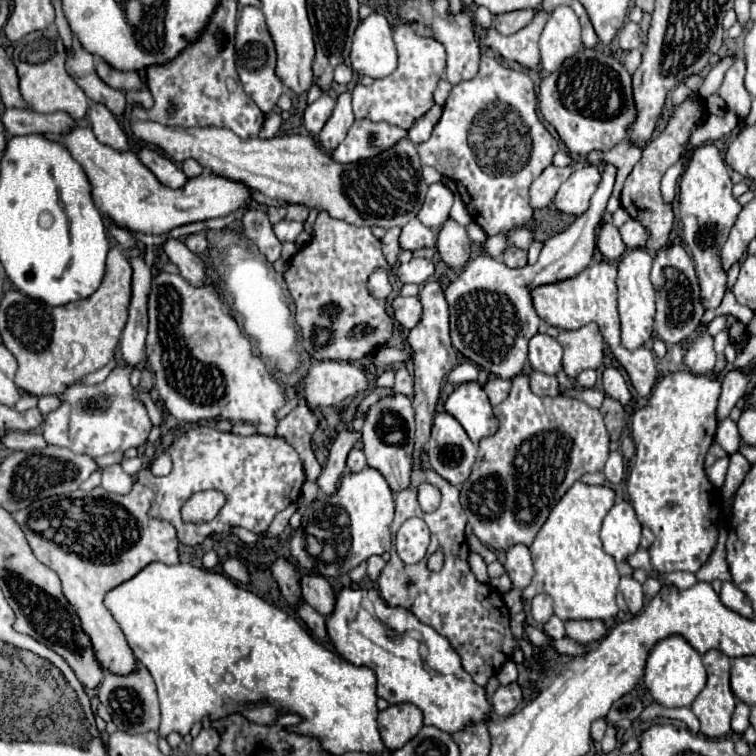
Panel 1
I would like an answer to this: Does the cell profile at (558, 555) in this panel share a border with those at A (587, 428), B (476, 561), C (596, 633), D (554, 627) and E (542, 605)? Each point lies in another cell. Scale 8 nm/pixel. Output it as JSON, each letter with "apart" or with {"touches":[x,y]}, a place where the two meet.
{"A":{"touches":[553,507]},"B":"apart","C":{"touches":[586,619]},"D":{"touches":[559,618]},"E":{"touches":[549,595]}}

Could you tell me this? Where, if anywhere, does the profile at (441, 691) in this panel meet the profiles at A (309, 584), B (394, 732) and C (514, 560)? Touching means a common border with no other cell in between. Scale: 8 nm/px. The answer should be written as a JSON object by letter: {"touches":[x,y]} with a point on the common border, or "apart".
{"A":{"touches":[333,606]},"B":{"touches":[414,704]},"C":"apart"}

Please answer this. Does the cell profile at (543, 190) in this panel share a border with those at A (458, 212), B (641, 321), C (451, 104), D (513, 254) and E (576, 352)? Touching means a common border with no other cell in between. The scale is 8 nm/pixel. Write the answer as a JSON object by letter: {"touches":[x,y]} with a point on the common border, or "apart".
{"A":"apart","B":"apart","C":{"touches":[531,184]},"D":"apart","E":"apart"}

